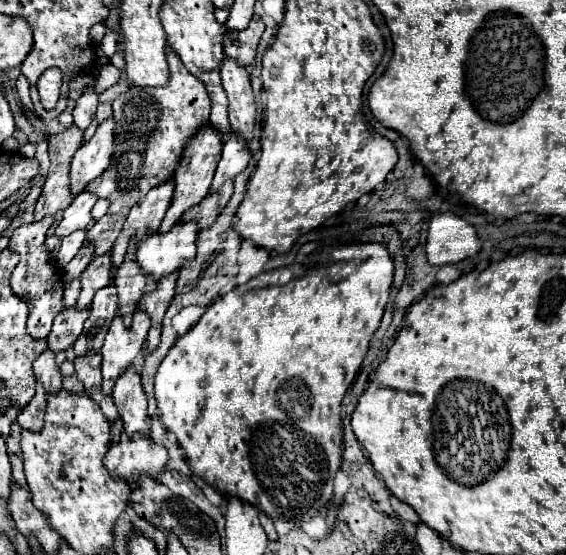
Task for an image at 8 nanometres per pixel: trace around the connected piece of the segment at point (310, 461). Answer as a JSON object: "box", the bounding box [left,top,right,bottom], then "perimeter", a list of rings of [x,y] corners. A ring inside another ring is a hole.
{"box":[155,243,393,525],"perimeter":[[[343,243],[308,255],[303,264],[295,263],[295,265],[263,271],[261,275],[253,277],[245,285],[239,285],[233,291],[215,299],[201,315],[199,323],[177,339],[177,343],[169,349],[167,357],[161,361],[155,373],[155,401],[161,413],[161,421],[169,431],[177,435],[179,445],[187,453],[187,463],[191,471],[201,479],[205,479],[207,483],[219,485],[227,497],[237,495],[239,499],[249,501],[257,509],[273,517],[283,517],[285,521],[291,521],[295,525],[307,523],[315,515],[319,505],[331,503],[333,479],[341,465],[339,463],[341,401],[361,367],[363,357],[369,351],[373,333],[381,323],[391,283],[393,283],[393,257],[389,255],[385,243]]]}

